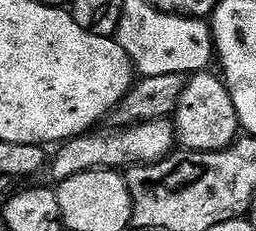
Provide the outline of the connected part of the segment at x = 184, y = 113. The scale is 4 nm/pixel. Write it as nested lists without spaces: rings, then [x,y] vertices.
[[[209,69],[191,73],[185,79],[182,94],[178,97],[177,106],[174,107],[174,137],[177,145],[186,152],[199,150],[203,154],[227,150],[240,134],[236,106],[232,104],[225,81],[217,73],[210,73]]]

